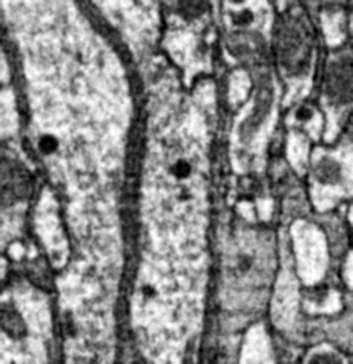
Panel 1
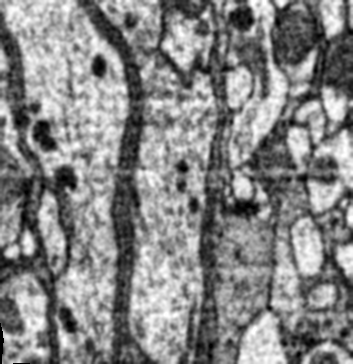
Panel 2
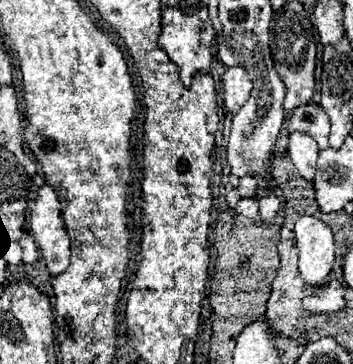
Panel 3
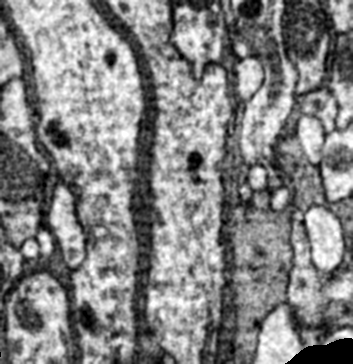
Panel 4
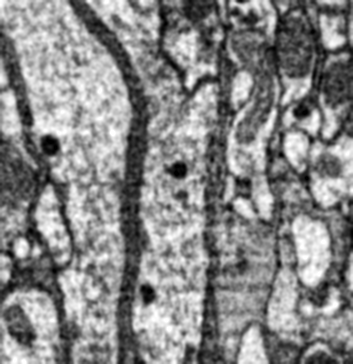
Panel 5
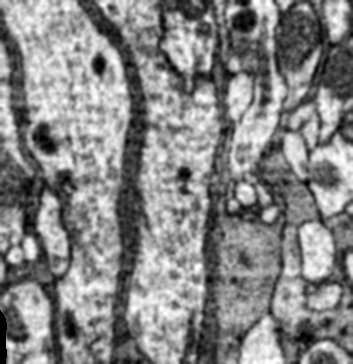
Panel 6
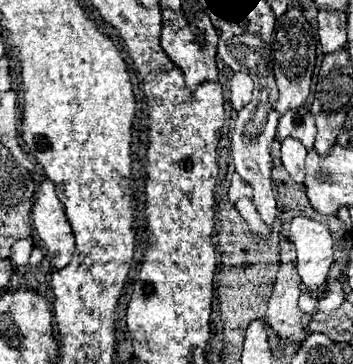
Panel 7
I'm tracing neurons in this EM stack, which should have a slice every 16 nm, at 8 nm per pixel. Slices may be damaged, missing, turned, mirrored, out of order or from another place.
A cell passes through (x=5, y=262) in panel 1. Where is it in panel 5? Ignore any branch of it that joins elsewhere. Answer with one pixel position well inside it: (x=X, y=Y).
(x=7, y=265)

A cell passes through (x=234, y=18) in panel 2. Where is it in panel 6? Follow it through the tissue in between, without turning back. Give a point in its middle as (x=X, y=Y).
(x=251, y=15)

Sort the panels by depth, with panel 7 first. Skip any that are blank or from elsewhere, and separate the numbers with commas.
7, 5, 1, 3, 4, 6, 2

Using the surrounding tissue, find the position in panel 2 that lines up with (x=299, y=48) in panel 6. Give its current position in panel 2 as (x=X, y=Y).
(x=296, y=47)

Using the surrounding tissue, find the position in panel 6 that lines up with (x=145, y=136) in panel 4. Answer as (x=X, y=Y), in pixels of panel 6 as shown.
(x=134, y=147)

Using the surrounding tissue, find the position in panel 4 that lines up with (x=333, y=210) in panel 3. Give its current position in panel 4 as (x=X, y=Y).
(x=341, y=199)

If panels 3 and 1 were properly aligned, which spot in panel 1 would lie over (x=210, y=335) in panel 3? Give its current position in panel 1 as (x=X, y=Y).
(x=216, y=330)

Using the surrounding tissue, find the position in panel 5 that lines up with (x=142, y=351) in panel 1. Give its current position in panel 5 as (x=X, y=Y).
(x=143, y=355)

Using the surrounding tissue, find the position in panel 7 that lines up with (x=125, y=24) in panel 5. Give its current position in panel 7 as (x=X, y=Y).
(x=129, y=19)

